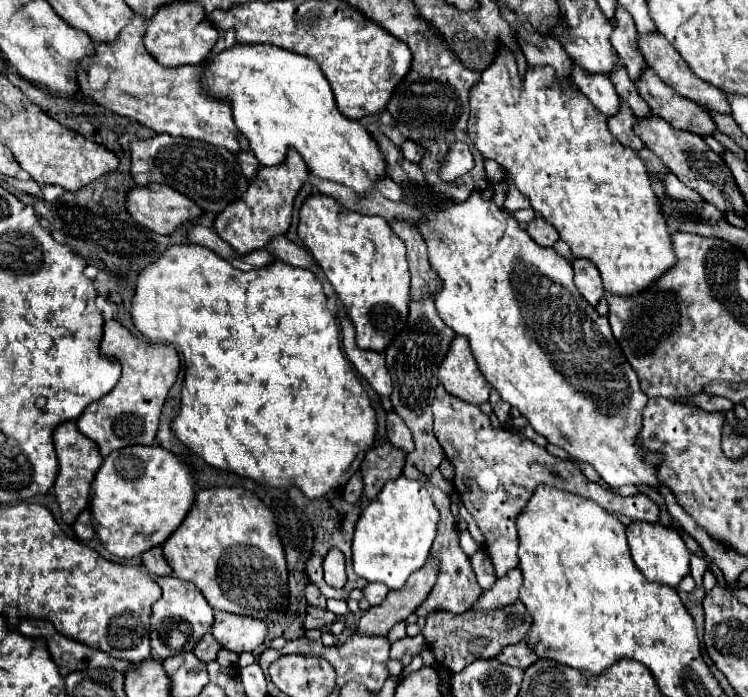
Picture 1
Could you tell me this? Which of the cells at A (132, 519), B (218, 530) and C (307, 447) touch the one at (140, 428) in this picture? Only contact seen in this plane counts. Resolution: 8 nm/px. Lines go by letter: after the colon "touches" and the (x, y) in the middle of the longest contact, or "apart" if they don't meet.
A: touches (129, 446)
B: apart
C: touches (165, 343)

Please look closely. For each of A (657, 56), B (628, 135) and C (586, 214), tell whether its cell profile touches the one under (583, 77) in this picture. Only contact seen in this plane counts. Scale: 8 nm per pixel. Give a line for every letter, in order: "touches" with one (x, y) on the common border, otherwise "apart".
A: apart
B: touches (617, 110)
C: touches (587, 98)

